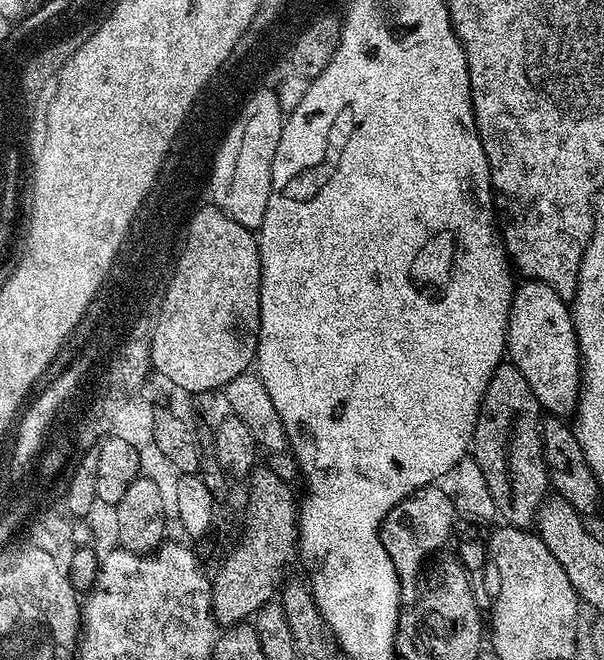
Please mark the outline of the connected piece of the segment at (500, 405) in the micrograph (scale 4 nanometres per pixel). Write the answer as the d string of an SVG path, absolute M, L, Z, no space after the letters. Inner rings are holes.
M500 363L492 371L486 394L480 403L470 454L478 466L482 466L482 474L486 478L486 486L490 486L490 498L494 498L499 519L513 528L531 529L537 510L550 492L541 423L542 409L526 378L522 378L512 363Z

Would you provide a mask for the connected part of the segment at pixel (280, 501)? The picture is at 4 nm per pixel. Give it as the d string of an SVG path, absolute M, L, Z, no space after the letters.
M263 464L252 469L246 483L249 496L240 540L211 577L212 613L224 628L247 621L261 606L271 603L282 584L282 569L294 564L298 556L298 498L289 484Z

